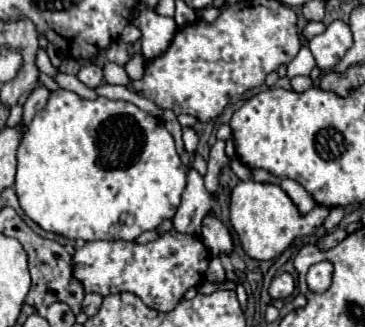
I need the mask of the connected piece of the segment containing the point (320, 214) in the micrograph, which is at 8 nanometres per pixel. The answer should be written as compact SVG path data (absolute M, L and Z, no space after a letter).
M240 181L232 189L230 197L230 221L232 227L246 251L248 257L256 261L272 261L282 255L298 237L314 235L324 219L328 217L328 207L314 207L310 213L302 215L292 199L278 187L270 183L254 183L254 181Z

